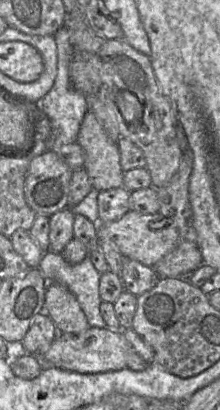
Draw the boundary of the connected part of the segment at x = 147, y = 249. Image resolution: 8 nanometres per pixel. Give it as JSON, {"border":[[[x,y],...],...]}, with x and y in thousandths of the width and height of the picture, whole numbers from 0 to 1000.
{"border":[[[591,512],[532,539],[441,546],[445,585],[505,588],[564,627],[618,634],[677,651],[695,651],[709,639],[773,617],[809,590],[809,561],[795,546],[777,534],[718,517],[645,522]]]}

